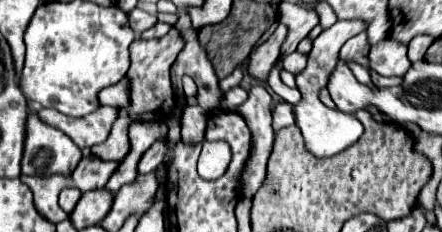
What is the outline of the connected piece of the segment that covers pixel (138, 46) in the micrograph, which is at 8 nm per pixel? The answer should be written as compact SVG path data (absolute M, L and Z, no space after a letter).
M171 27L171 31L161 37L161 39L135 39L129 53L131 53L131 67L125 75L125 79L129 81L129 99L131 105L129 107L121 107L119 109L119 117L115 119L115 125L111 127L111 133L107 137L107 141L103 141L101 145L93 145L91 153L99 159L105 161L123 161L131 149L129 145L129 137L127 137L127 129L131 123L137 121L159 121L163 119L163 115L171 115L171 109L175 107L175 99L173 99L173 89L171 89L171 81L169 81L169 69L179 53L179 49L183 49L183 41L179 37L179 31Z

